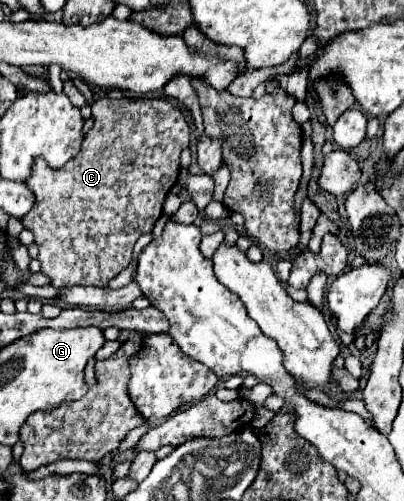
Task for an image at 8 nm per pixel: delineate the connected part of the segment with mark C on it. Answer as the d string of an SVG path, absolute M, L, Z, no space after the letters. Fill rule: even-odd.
M98 99L92 105L92 117L96 119L94 127L86 133L84 143L82 143L82 151L72 161L68 161L60 169L50 169L48 165L44 165L44 161L36 161L36 165L32 165L32 173L30 173L28 181L26 181L26 187L34 193L36 201L34 201L34 207L22 217L22 225L34 233L34 237L36 237L34 243L40 249L38 261L42 265L42 273L50 279L50 283L56 289L68 289L68 287L74 287L74 285L106 287L110 279L114 279L122 269L128 267L128 263L132 259L134 243L138 241L140 235L150 233L154 229L154 223L160 219L162 203L164 203L166 195L170 193L170 189L178 181L180 153L182 153L182 149L186 149L190 145L190 125L188 125L184 113L178 109L178 105L174 105L168 99Z

